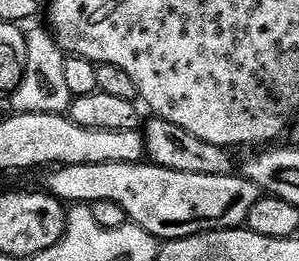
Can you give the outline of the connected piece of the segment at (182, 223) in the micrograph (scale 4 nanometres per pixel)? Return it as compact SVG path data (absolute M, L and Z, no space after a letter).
M84 163L83 165L54 166L45 179L44 190L66 205L90 205L99 201L117 203L126 214L130 224L142 227L158 241L182 239L188 235L200 235L202 231L228 231L237 229L248 220L251 209L261 198L261 188L240 173L212 175L191 173L160 167L157 163Z

